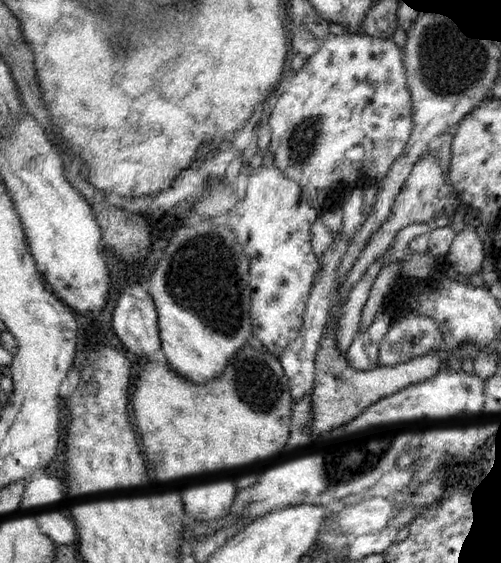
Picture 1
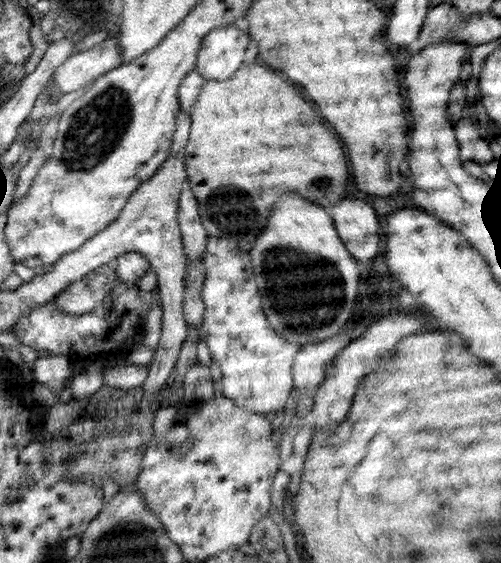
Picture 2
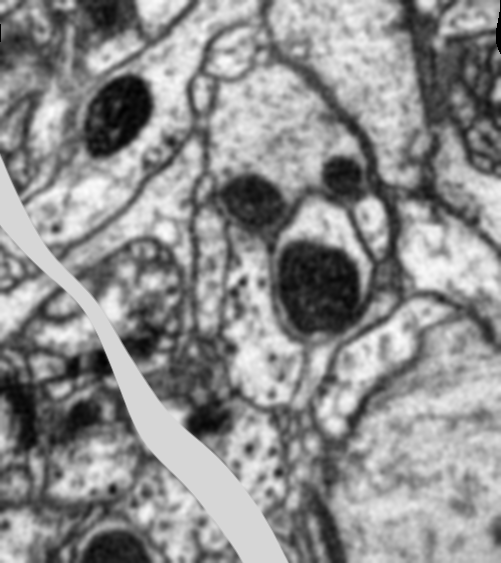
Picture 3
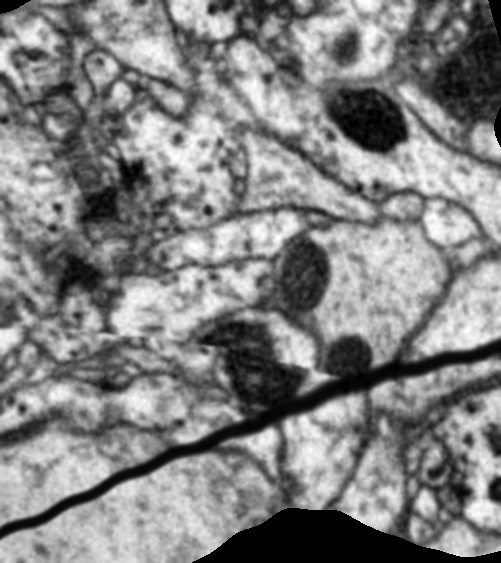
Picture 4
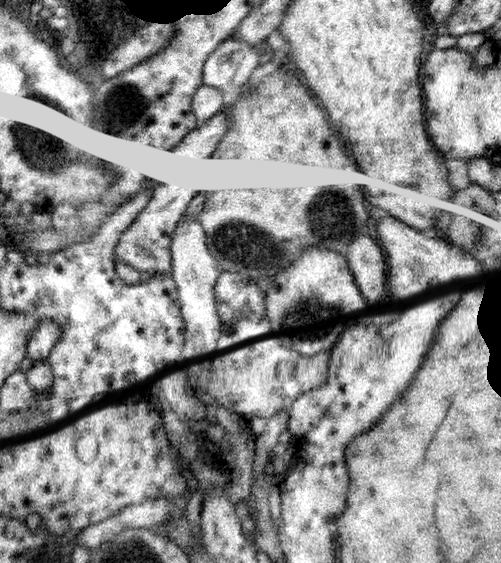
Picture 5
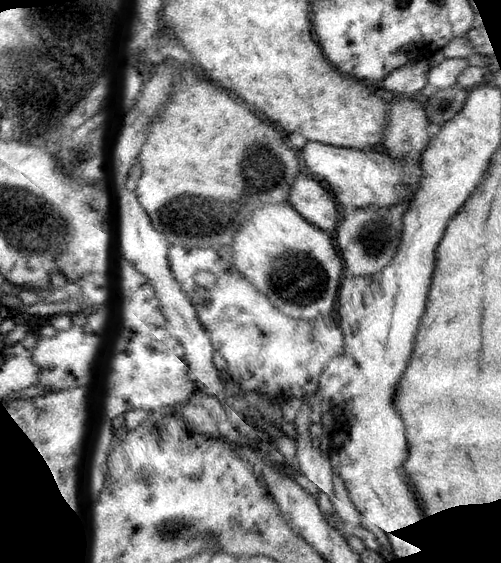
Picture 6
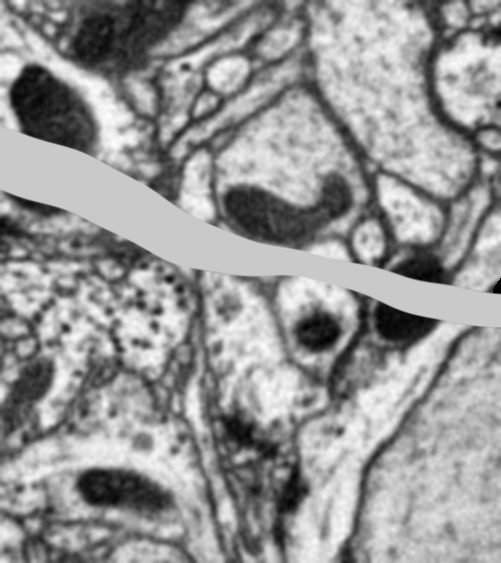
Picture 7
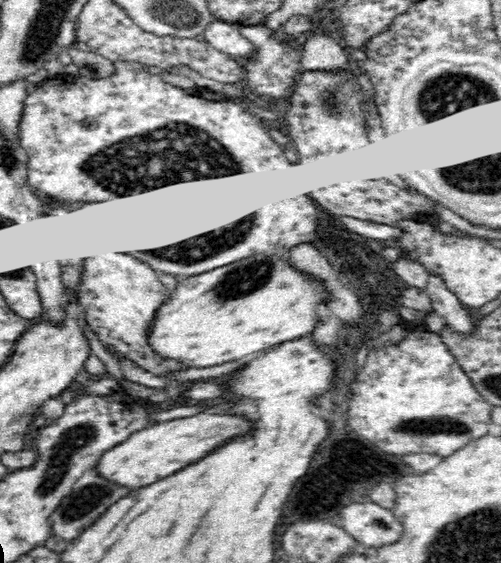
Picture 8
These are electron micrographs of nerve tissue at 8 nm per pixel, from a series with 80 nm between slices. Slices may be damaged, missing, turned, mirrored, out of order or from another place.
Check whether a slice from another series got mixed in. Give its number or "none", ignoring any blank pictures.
8

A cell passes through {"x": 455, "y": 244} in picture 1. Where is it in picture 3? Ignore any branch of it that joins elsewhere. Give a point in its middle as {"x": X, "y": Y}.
{"x": 45, "y": 367}

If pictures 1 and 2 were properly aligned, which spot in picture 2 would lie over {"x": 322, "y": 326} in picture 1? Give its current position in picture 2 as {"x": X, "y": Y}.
{"x": 180, "y": 280}

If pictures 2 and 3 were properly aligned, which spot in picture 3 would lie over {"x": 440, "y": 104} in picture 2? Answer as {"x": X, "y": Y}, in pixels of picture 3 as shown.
{"x": 453, "y": 94}

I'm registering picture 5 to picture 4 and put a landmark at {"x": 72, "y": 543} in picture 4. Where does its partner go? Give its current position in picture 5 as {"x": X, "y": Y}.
{"x": 472, "y": 525}

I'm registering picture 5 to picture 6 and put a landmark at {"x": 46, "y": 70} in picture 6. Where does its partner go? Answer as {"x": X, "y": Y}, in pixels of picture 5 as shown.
{"x": 108, "y": 6}

